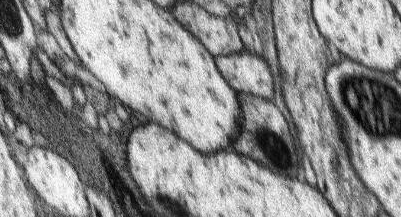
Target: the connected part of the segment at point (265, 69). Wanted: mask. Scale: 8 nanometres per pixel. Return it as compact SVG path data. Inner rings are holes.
M244 51L227 57L219 55L214 58L219 73L236 92L261 97L265 101L274 101L273 76L267 61L261 55Z

